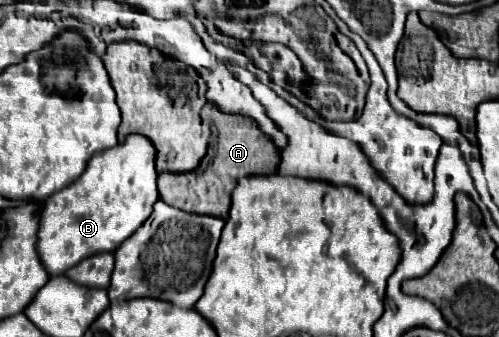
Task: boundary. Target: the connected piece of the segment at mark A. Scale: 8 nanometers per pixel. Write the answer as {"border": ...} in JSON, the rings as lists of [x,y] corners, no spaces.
{"border":[[[206,104],[202,108],[202,118],[210,122],[212,128],[218,130],[218,142],[216,142],[216,154],[212,162],[204,170],[194,170],[186,174],[170,174],[164,172],[158,176],[158,192],[160,198],[178,210],[190,212],[190,214],[206,214],[226,220],[228,208],[230,208],[230,194],[236,186],[236,180],[240,176],[270,176],[276,174],[278,168],[278,148],[258,132],[258,126],[252,120],[246,120],[244,116],[228,116],[224,118],[222,112],[218,112],[212,104]]]}

